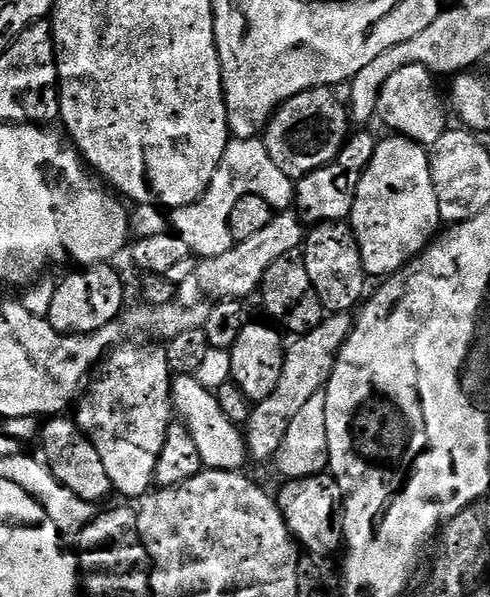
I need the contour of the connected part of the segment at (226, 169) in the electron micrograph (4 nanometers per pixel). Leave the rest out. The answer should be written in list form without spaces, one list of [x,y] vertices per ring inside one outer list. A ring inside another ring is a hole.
[[[258,137],[250,140],[230,139],[227,150],[223,150],[219,170],[215,170],[215,178],[211,178],[211,186],[207,186],[201,199],[182,208],[174,208],[168,215],[151,204],[142,204],[136,209],[137,212],[132,213],[131,228],[138,237],[170,231],[175,236],[181,236],[183,242],[187,242],[187,246],[201,258],[227,254],[227,250],[231,250],[235,243],[229,225],[231,210],[235,207],[235,202],[247,194],[263,198],[277,212],[288,211],[295,202],[292,177],[284,174],[272,161],[264,141]],[[165,216],[169,216],[169,220]]]

